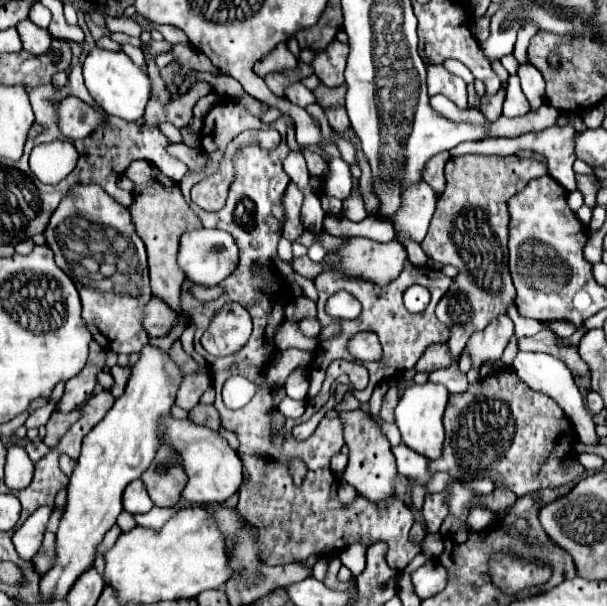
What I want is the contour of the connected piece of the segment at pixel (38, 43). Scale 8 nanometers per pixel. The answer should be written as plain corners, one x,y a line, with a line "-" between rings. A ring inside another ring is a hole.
28,18
22,20
22,22
18,22
16,30
20,34
24,50
34,52
34,54
42,54
42,52
46,52
50,48
50,40
52,40
50,32
44,30
44,28
40,28
40,26
36,26

